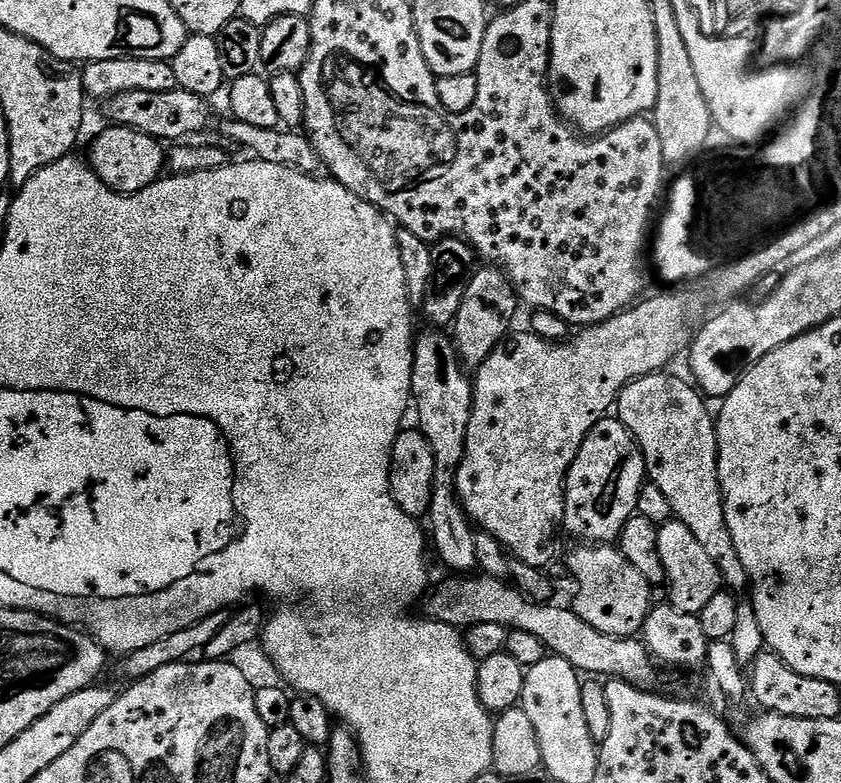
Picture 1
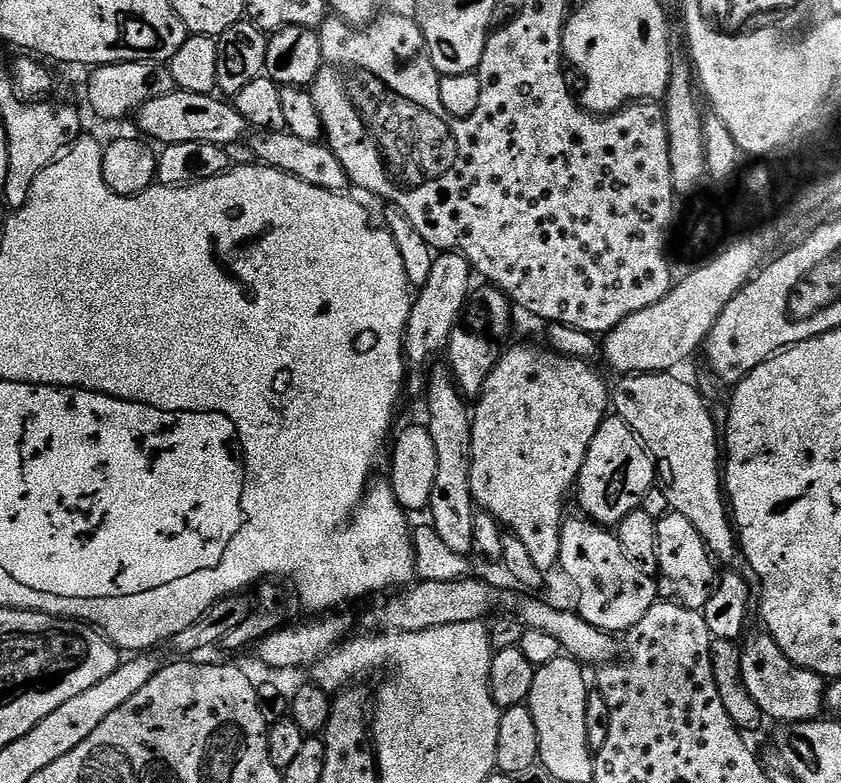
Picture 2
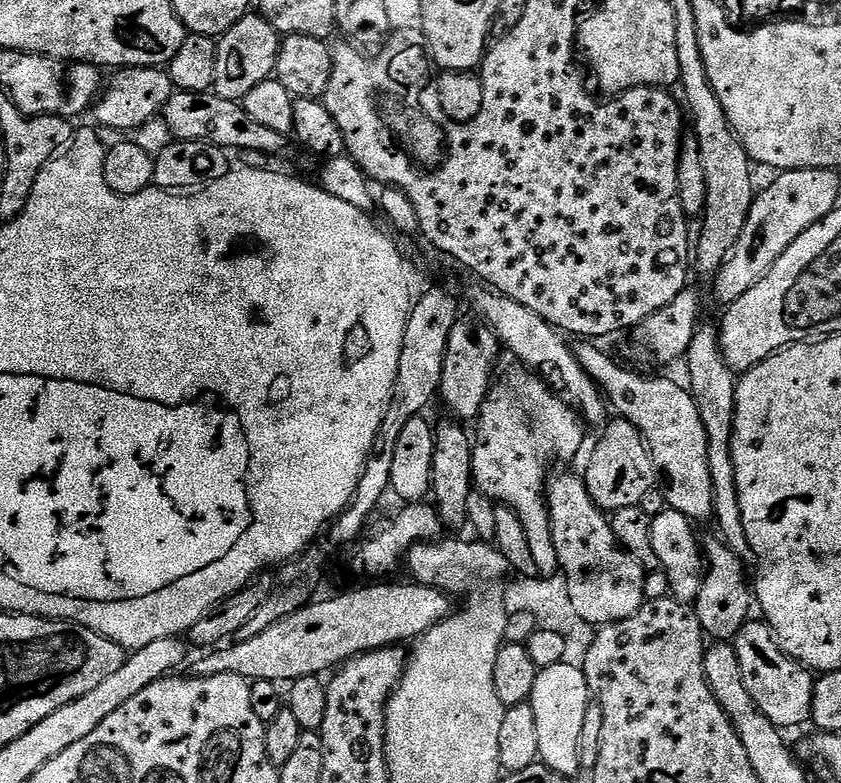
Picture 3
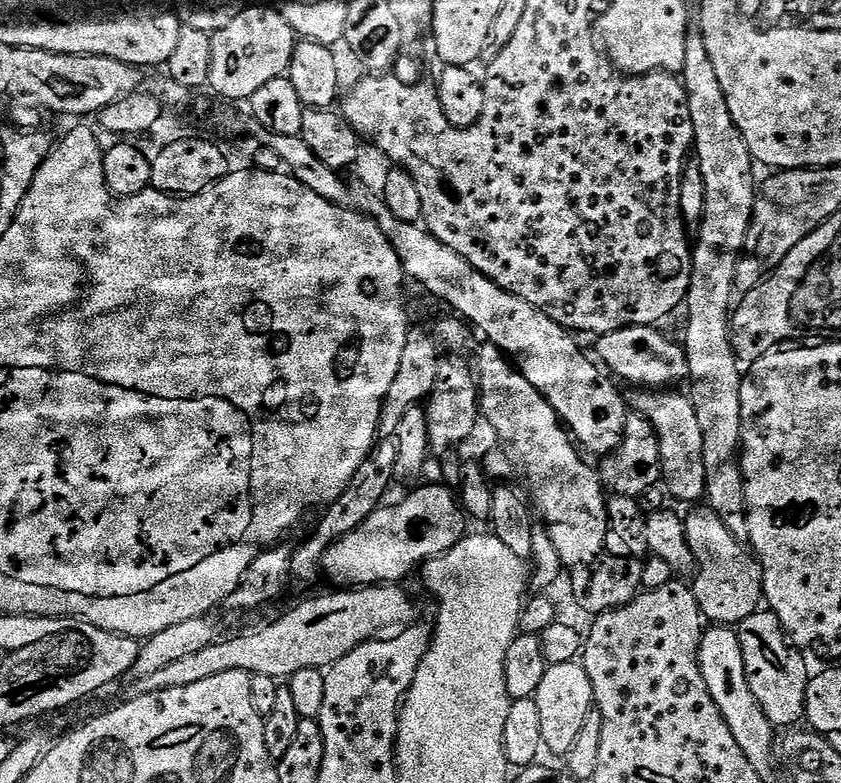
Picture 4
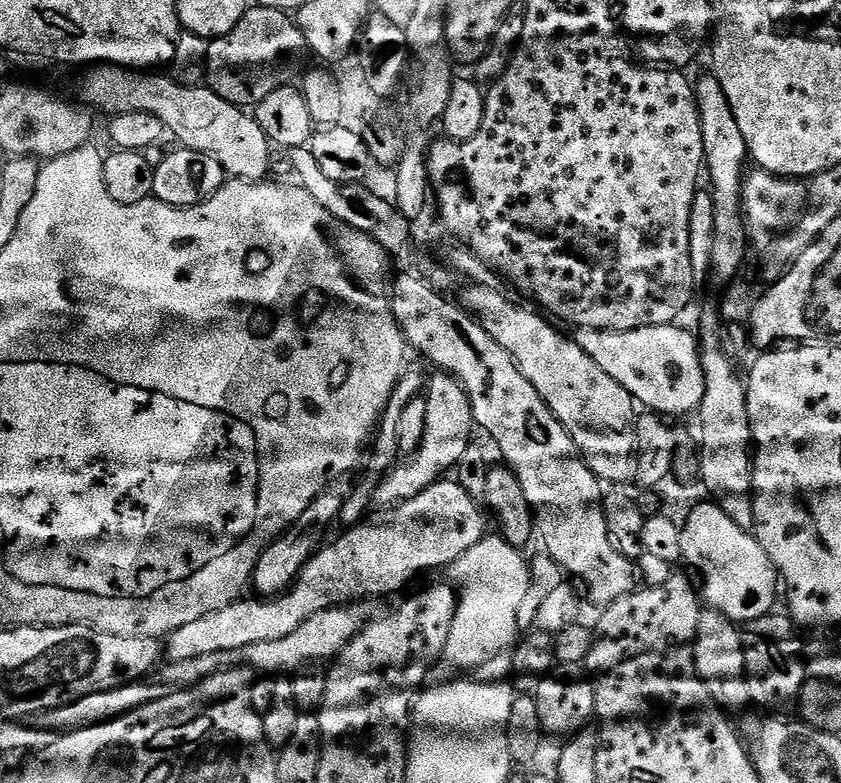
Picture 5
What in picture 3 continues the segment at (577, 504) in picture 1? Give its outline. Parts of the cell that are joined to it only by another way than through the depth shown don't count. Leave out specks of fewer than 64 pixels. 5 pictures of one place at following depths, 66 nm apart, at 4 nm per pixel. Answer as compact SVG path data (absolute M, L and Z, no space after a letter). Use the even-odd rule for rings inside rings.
M613 419L604 431L604 437L597 442L592 452L588 469L582 472L588 492L605 514L626 510L626 506L643 505L646 494L658 484L656 463L652 460L648 441L629 420Z

